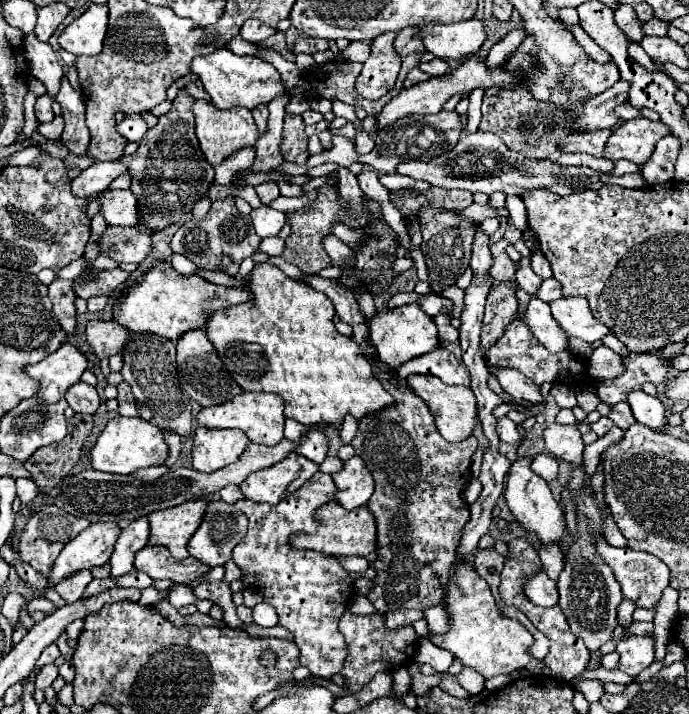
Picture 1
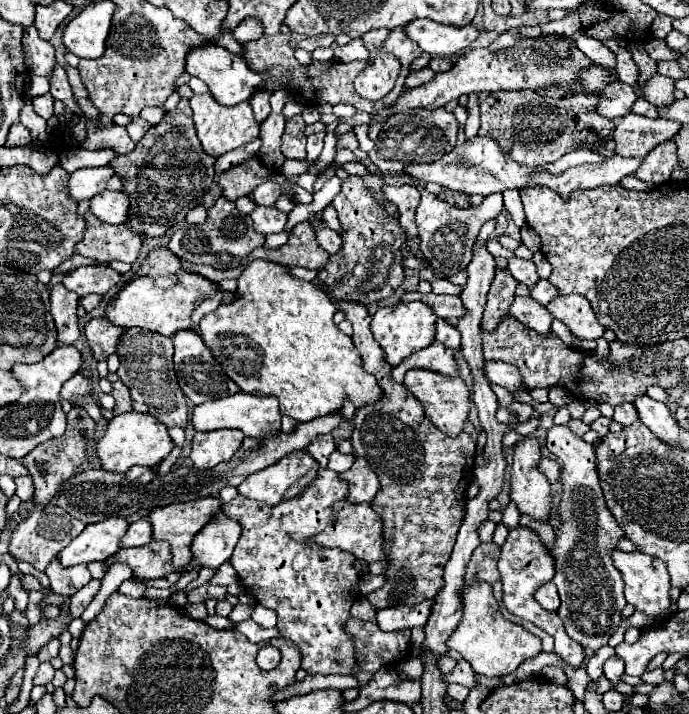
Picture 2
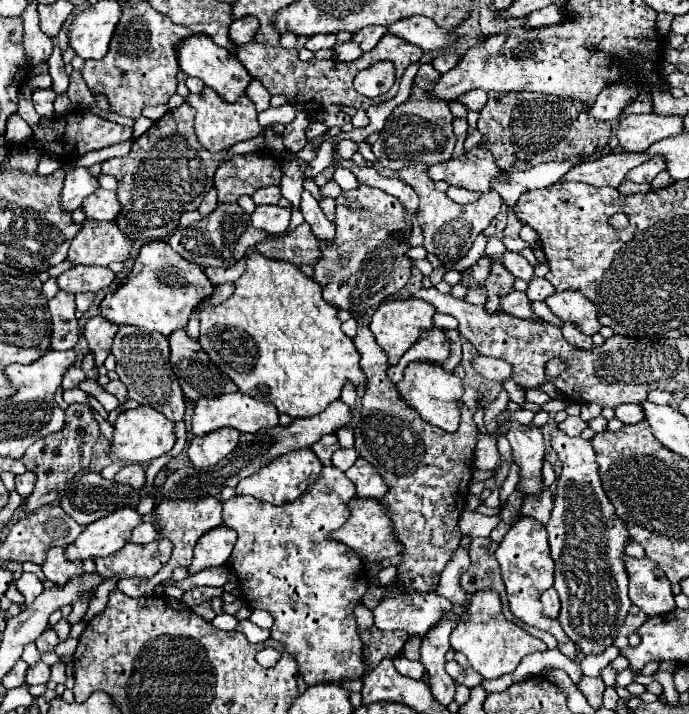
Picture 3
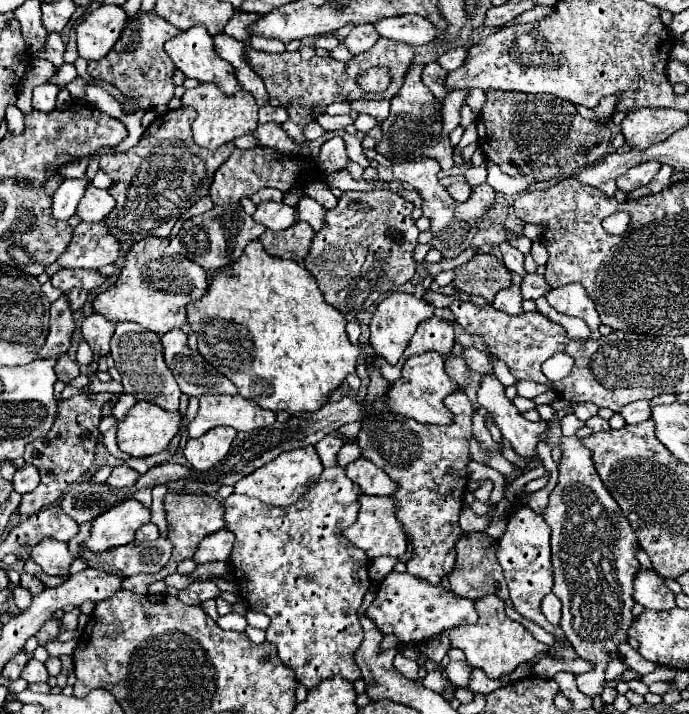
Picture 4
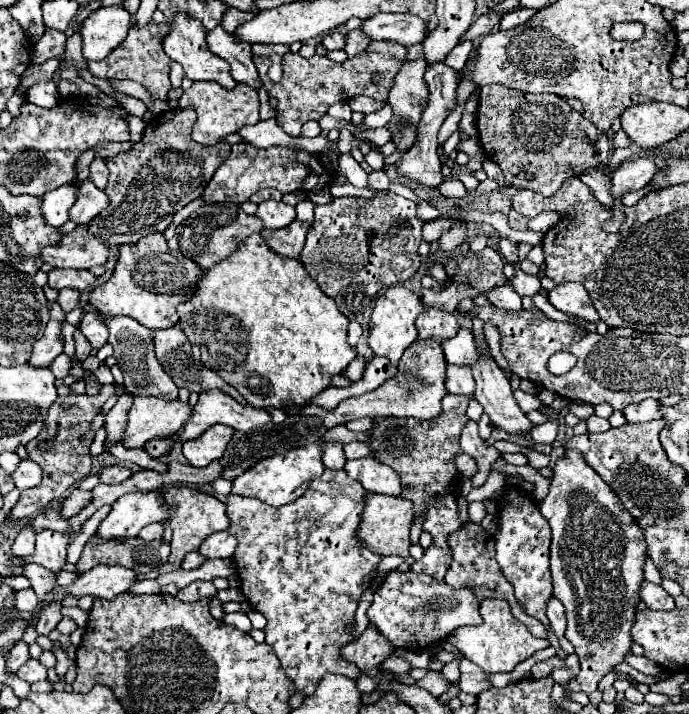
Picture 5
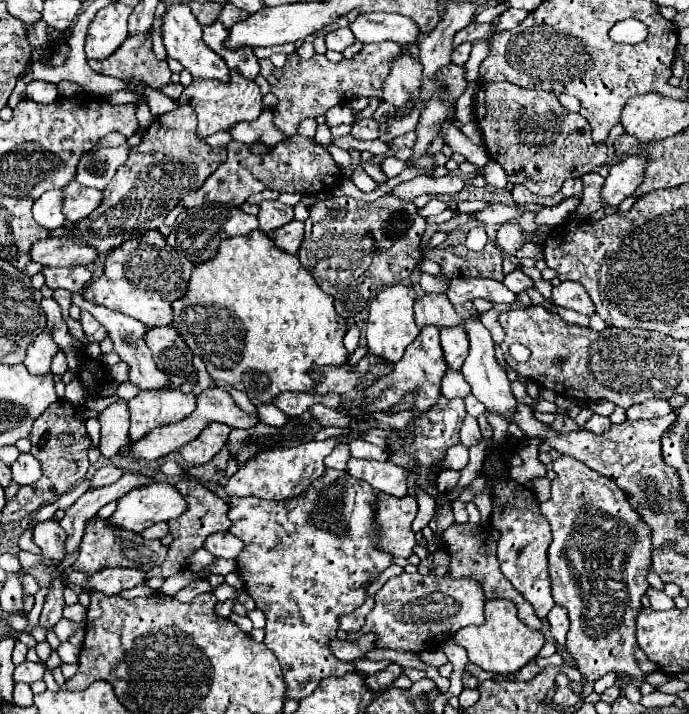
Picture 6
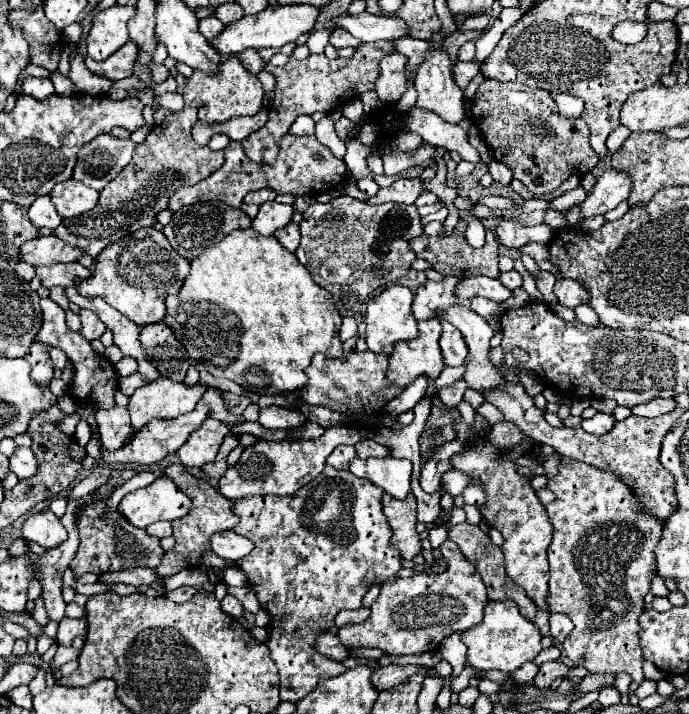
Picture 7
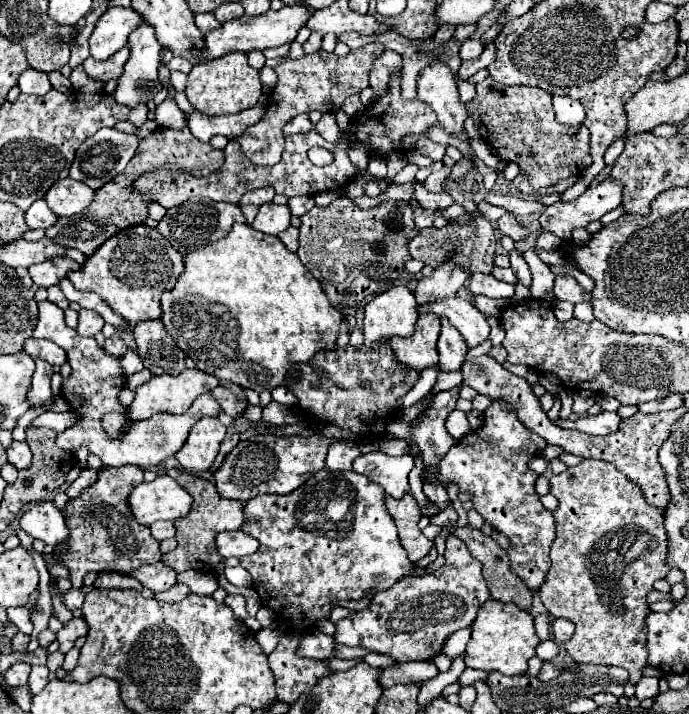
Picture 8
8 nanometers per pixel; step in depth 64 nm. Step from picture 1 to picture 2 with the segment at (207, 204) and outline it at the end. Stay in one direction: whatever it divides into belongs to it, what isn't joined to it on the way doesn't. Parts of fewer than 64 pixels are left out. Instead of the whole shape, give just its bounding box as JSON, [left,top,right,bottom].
[186,203,207,224]

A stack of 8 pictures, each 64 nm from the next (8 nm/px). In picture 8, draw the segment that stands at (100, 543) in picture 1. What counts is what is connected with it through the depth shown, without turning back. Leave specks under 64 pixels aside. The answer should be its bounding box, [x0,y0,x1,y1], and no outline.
[128,474,192,526]

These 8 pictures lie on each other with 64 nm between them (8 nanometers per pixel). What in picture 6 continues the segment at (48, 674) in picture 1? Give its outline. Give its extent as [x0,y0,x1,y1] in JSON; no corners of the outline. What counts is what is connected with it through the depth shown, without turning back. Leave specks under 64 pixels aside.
[14,660,46,684]

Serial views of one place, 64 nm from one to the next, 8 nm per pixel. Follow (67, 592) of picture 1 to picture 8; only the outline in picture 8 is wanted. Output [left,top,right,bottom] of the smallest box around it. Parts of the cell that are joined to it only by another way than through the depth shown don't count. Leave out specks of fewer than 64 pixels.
[20,502,68,546]

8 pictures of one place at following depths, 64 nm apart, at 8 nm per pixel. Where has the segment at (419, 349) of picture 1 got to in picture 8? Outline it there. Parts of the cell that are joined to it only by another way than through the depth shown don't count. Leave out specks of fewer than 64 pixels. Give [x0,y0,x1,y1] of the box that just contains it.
[364,286,418,346]

